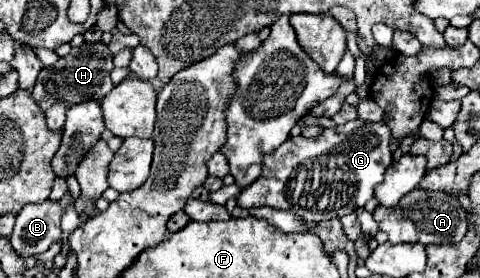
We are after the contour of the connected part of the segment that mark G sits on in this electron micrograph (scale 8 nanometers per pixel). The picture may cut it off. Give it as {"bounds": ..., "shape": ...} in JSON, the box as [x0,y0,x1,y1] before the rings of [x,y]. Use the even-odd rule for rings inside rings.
{"bounds":[238,121,392,221],"shape":[[[348,121],[332,129],[322,129],[316,139],[290,137],[284,147],[264,157],[260,179],[250,183],[238,195],[238,205],[292,209],[304,221],[330,221],[348,215],[366,205],[374,197],[374,187],[384,179],[384,171],[392,165],[390,129],[386,123]]]}

